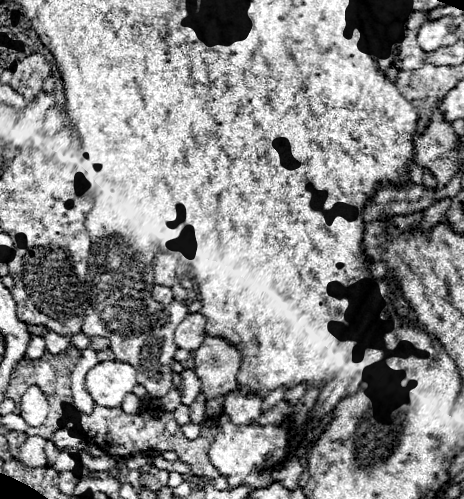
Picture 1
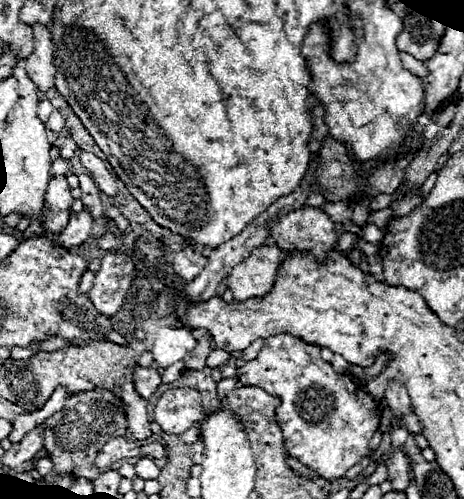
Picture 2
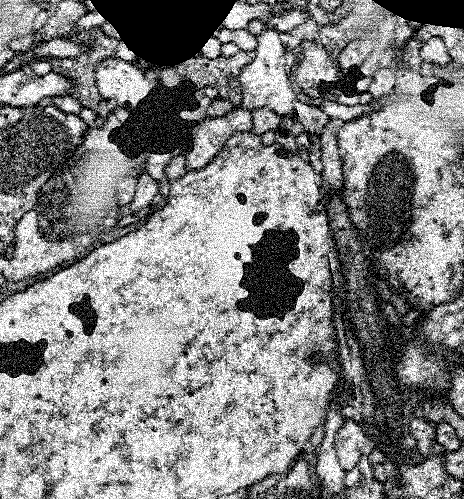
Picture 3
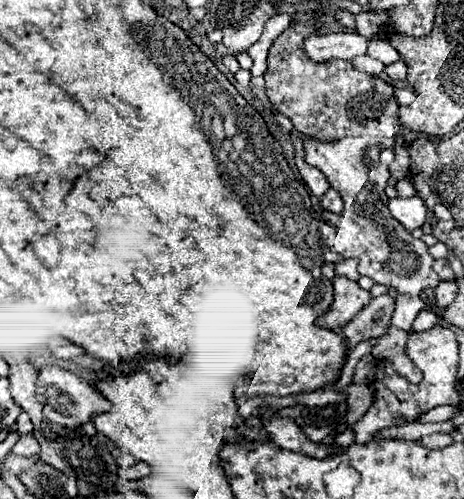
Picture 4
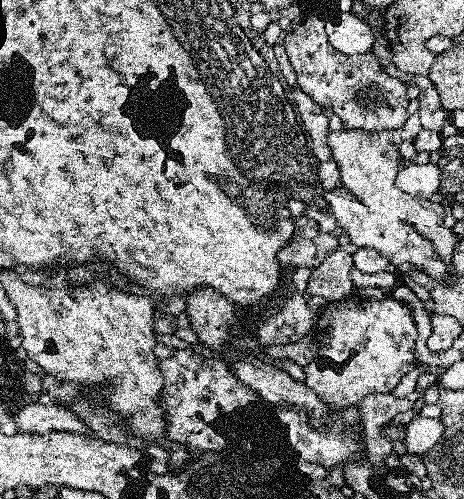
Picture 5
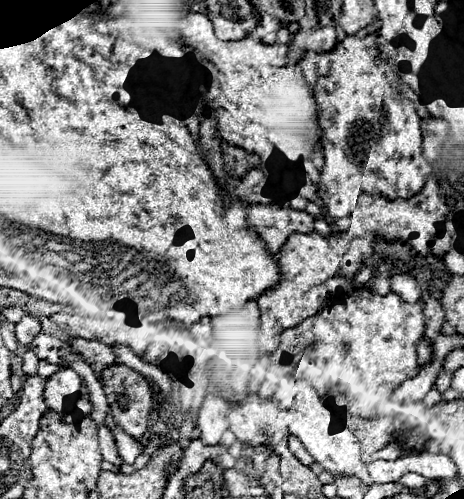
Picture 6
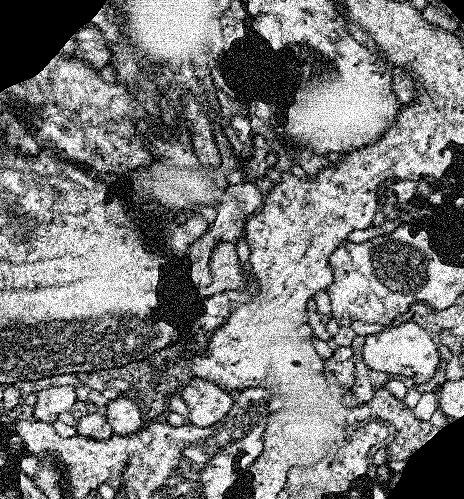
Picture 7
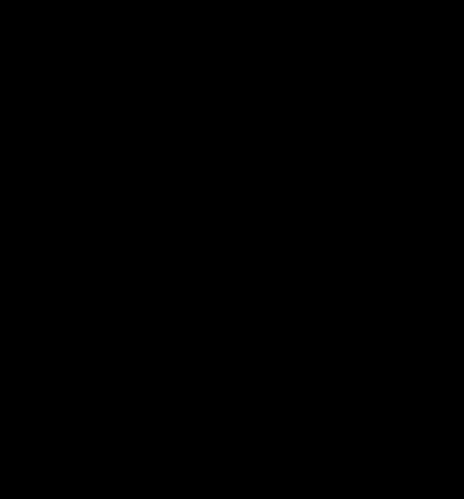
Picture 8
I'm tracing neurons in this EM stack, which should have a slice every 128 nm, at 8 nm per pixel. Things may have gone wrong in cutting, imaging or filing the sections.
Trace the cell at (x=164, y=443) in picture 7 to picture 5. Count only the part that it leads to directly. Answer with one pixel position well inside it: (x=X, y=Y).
(x=451, y=1)

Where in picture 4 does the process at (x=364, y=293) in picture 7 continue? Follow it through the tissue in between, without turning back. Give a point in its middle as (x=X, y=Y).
(x=435, y=352)

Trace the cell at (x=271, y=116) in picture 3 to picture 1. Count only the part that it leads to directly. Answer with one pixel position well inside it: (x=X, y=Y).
(x=242, y=409)

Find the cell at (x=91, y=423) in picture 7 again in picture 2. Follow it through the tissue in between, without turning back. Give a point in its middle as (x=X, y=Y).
(x=58, y=198)

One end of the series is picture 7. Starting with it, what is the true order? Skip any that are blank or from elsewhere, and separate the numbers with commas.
7, 2, 6, 5, 4, 1, 3

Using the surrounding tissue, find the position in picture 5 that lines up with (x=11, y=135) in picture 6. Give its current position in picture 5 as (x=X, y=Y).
(x=95, y=63)

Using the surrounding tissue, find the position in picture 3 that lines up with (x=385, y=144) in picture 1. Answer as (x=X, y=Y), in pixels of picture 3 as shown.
(x=272, y=427)

